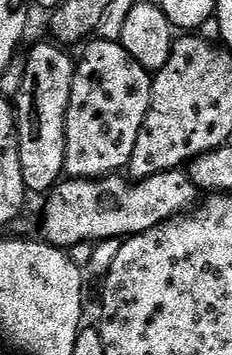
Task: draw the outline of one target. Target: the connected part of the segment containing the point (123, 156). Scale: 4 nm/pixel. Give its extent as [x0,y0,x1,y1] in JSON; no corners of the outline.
[64,39,153,181]

